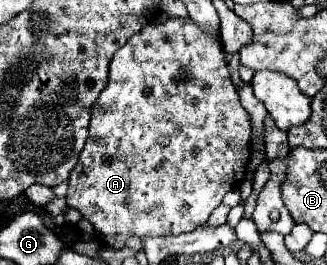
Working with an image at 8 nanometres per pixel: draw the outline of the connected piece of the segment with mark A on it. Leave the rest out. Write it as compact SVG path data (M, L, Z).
M167 19L165 23L149 23L139 33L135 33L113 57L109 67L109 83L97 97L91 109L91 121L89 121L89 137L85 141L85 147L79 155L79 163L69 175L69 191L67 191L67 203L81 211L81 215L91 221L95 227L95 233L103 239L107 247L123 249L127 239L137 237L161 237L161 235L179 235L193 231L195 227L203 225L211 211L221 205L223 195L231 189L235 189L241 179L245 179L247 163L249 163L249 135L251 135L251 123L247 117L247 111L241 107L237 89L233 87L229 79L229 71L225 65L225 55L221 49L219 39L211 33L203 33L203 29L189 21L189 19Z

